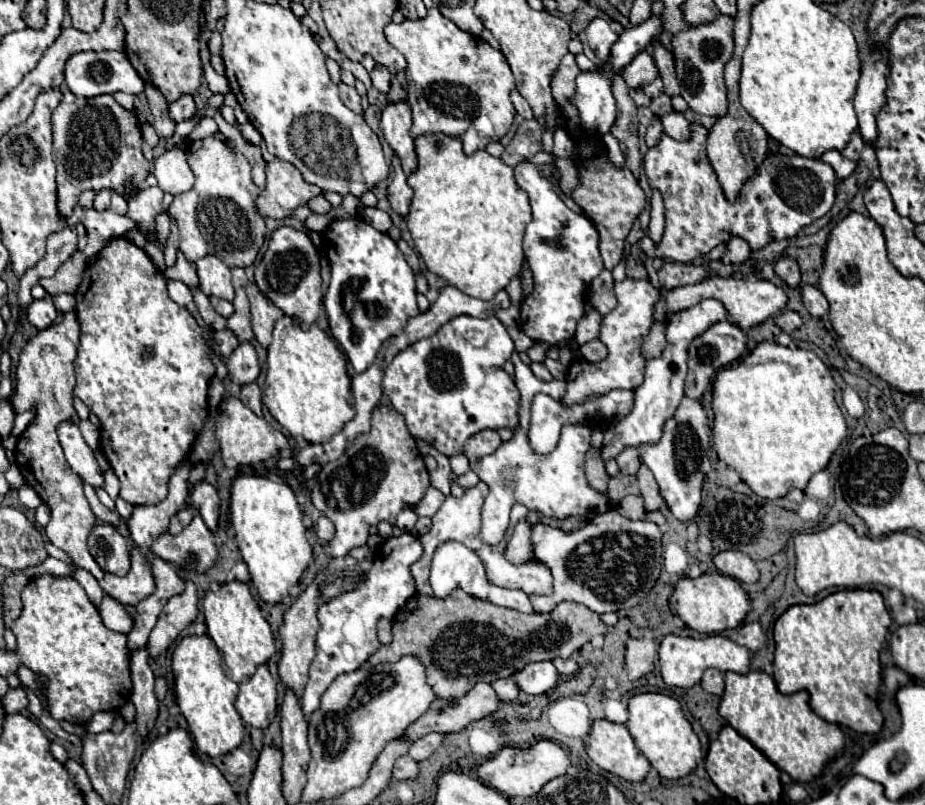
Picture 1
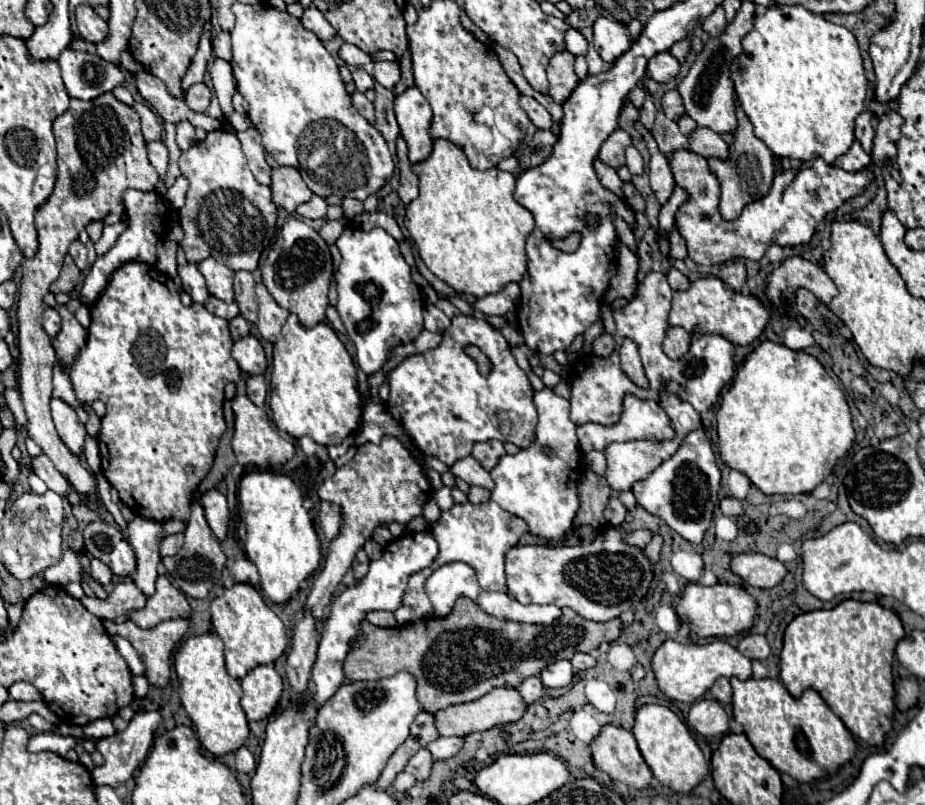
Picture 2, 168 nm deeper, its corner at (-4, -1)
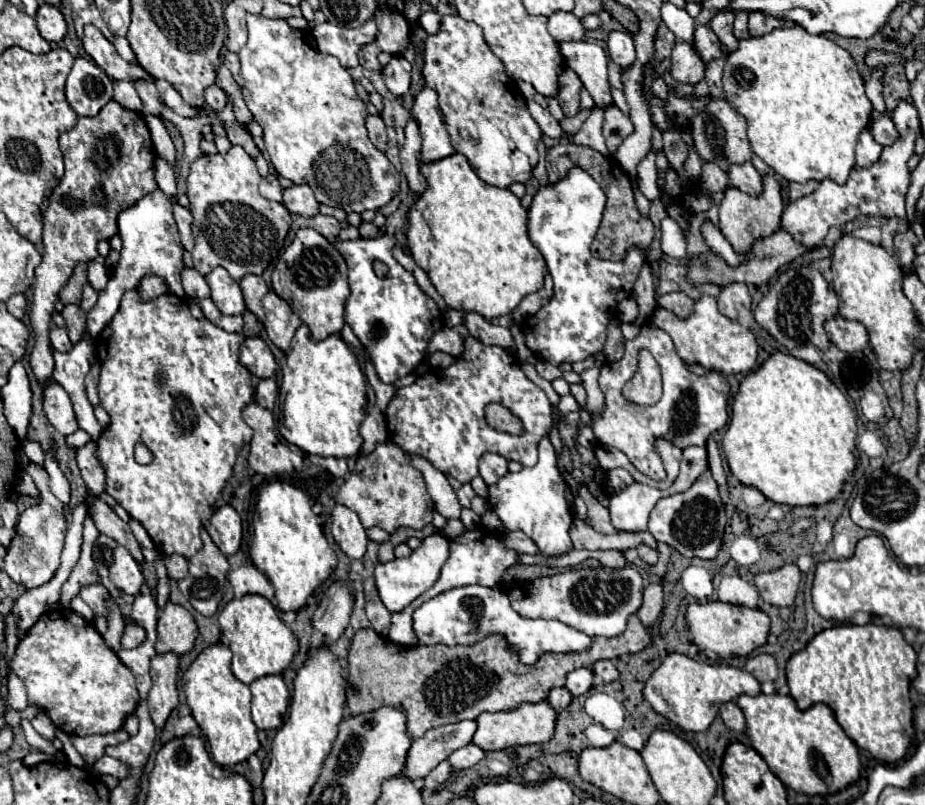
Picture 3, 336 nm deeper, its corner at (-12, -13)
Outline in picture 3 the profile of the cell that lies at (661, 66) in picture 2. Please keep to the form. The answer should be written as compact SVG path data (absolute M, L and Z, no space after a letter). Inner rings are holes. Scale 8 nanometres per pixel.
M677 43L671 53L671 77L677 83L689 83L695 85L703 79L705 65L703 61L695 55L691 43Z

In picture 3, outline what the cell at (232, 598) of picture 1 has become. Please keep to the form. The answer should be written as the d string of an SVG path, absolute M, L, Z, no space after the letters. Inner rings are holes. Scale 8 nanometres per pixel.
M243 595L241 599L231 599L219 613L219 625L223 637L229 641L229 649L233 651L233 675L245 685L265 675L283 673L299 649L293 631L277 617L271 601L261 595Z

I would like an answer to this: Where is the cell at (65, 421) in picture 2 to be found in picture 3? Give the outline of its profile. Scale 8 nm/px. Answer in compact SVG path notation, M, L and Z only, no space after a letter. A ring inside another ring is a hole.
M57 383L47 385L47 389L43 391L43 411L45 411L45 417L49 419L49 423L61 435L71 435L79 429L69 395Z

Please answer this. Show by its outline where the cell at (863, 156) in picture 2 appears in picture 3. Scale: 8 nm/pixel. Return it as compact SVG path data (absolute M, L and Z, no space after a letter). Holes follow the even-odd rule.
M863 129L863 133L859 135L859 143L857 143L857 169L867 169L871 167L879 155L881 155L883 147L879 143L875 143L875 139L871 137L869 129Z

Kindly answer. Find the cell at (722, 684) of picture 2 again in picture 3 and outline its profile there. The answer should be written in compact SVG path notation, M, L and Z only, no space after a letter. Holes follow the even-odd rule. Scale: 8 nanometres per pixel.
M727 701L719 707L719 715L725 721L725 725L733 731L745 731L745 715L739 709L739 705L735 701Z

